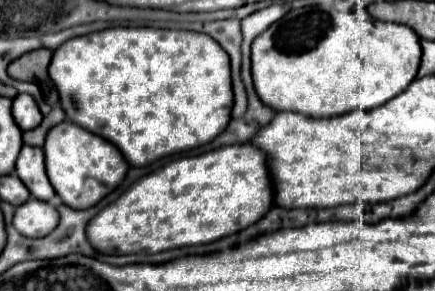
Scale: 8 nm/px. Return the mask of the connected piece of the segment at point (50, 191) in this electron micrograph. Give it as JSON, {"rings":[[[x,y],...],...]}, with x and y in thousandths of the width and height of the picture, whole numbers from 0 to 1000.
{"rings":[[[69,498],[51,505],[37,553],[37,601],[51,615],[51,629],[60,629],[74,677],[92,691],[115,691],[129,670],[124,643],[106,608],[101,519],[92,505],[69,505]]]}

